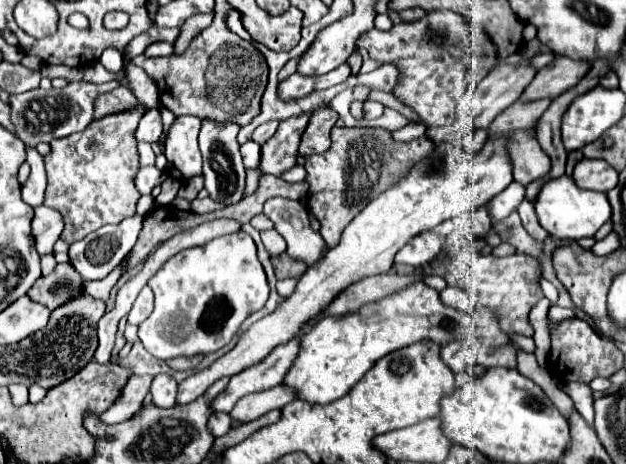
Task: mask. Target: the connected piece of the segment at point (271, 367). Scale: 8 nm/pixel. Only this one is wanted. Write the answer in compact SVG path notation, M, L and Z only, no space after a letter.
M297 336L295 340L291 340L291 344L281 344L279 348L275 348L275 352L271 352L271 356L267 356L267 360L263 360L263 364L255 364L255 368L245 368L243 372L235 374L229 382L229 386L223 390L223 394L219 394L213 402L211 402L211 410L213 412L231 412L235 402L239 398L243 398L245 394L251 392L261 392L267 388L273 388L277 384L283 382L283 372L287 372L287 368L291 366L291 360L295 360L295 352L299 352L299 340L301 336Z

